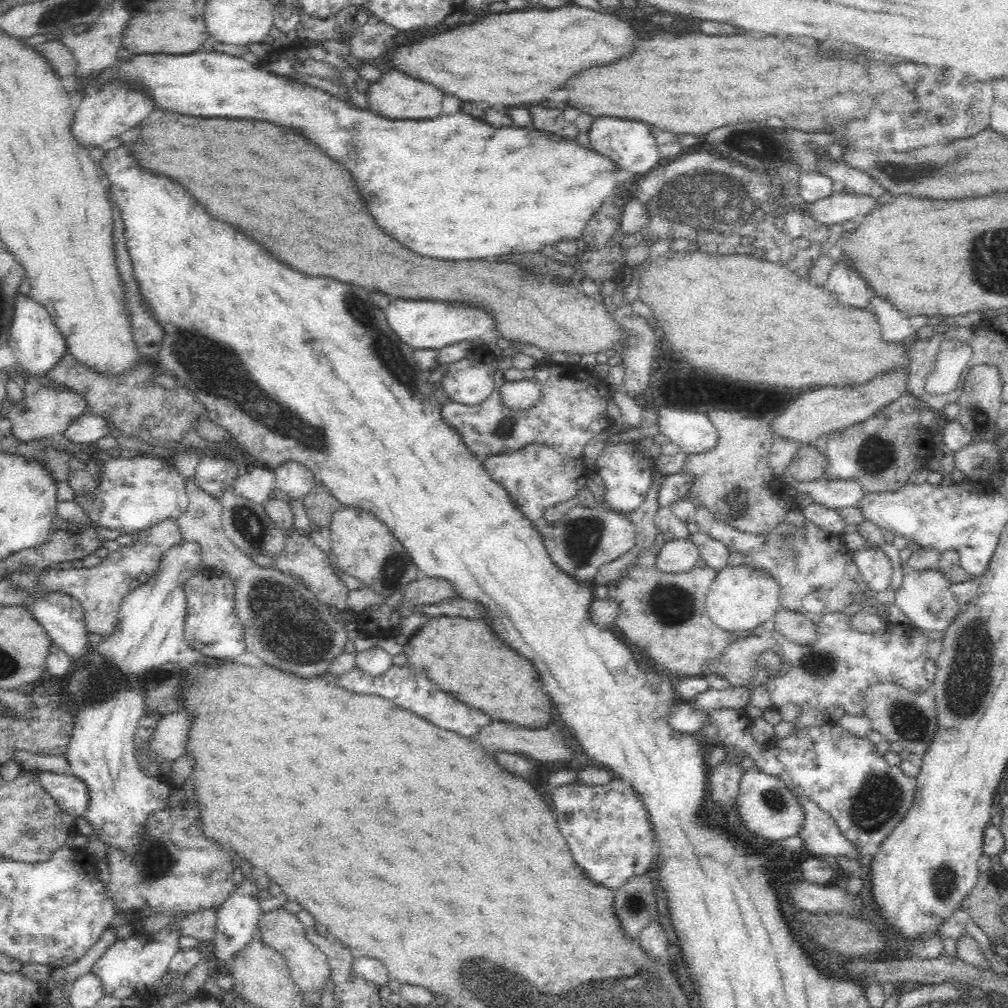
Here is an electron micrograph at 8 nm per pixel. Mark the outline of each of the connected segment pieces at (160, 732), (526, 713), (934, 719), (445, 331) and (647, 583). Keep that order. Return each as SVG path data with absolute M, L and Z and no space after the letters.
M176 710L164 714L164 718L158 724L158 730L154 732L154 742L152 742L152 748L158 752L158 756L170 758L174 762L180 756L184 756L194 720L196 714L190 710Z
M438 616L408 638L406 656L416 672L426 674L430 682L466 706L490 716L492 722L512 722L530 730L552 724L550 708L554 708L554 704L542 692L536 668L524 656L506 648L484 620Z
M878 682L870 684L868 690L864 690L864 714L870 720L870 726L882 734L882 740L886 742L900 742L900 746L910 752L910 754L920 754L924 756L926 748L930 746L930 740L934 740L936 728L938 728L938 712L936 712L936 696L934 692L910 692L900 684L892 682Z
M396 300L386 310L390 328L414 350L440 350L464 340L480 340L482 348L494 350L496 340L502 338L498 330L498 316L490 308L466 300Z
M658 544L640 550L630 568L608 584L608 598L620 604L618 620L612 626L618 626L618 632L628 638L626 642L644 648L654 660L656 670L672 674L678 680L704 676L708 662L746 634L722 630L706 612L706 594L718 574L714 568L694 566L684 572L662 572L658 568L660 550Z

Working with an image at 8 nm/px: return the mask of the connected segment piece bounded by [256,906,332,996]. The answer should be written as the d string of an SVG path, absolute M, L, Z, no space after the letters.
M282 906L280 908L274 908L266 914L260 916L258 920L258 926L256 926L256 936L266 944L270 946L272 950L280 952L284 962L288 962L288 970L292 974L292 980L298 988L300 994L304 996L310 996L312 992L316 990L324 990L326 984L330 982L330 964L328 964L328 958L324 956L324 952L320 952L308 938L306 934L306 928L300 924L298 916L294 916L292 912L286 912Z

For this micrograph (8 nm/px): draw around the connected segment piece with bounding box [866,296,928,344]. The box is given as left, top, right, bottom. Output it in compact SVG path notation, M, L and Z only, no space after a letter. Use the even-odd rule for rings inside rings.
M880 296L872 298L870 304L866 306L866 310L874 314L874 318L882 330L880 332L882 340L886 344L908 344L910 340L916 338L918 330L928 324L926 322L928 316L910 316L910 318L900 316L898 310Z

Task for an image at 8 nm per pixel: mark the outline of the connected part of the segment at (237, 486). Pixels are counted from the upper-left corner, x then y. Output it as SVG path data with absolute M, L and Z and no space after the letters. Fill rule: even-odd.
M254 466L252 470L244 470L240 478L232 484L232 490L250 502L264 504L270 500L270 494L276 488L276 476L274 470L268 470L264 466Z

